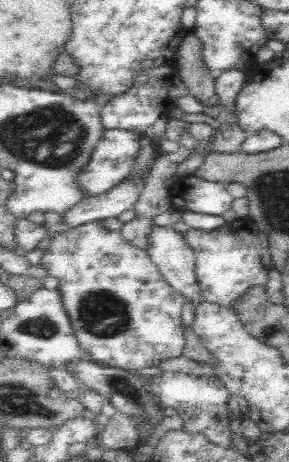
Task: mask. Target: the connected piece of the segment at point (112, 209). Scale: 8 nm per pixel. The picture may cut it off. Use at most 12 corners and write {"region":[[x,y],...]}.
{"region":[[124,179],[107,193],[84,198],[62,214],[76,228],[119,218],[135,207],[142,185]]}

